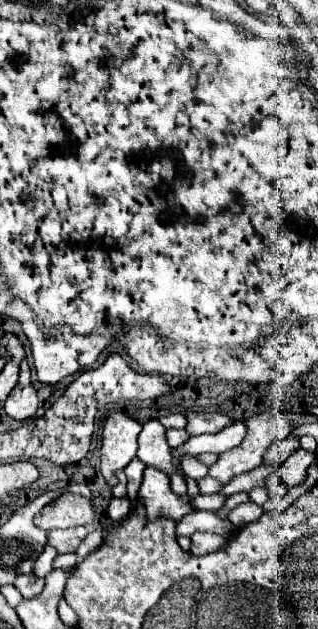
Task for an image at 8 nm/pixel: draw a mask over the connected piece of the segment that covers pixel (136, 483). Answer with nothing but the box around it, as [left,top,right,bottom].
[125,457,145,503]

